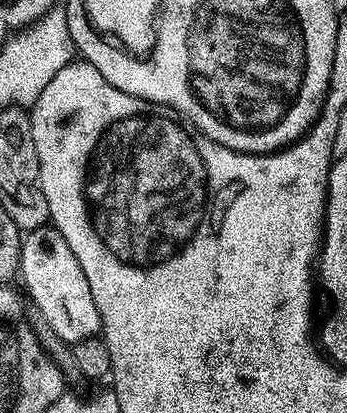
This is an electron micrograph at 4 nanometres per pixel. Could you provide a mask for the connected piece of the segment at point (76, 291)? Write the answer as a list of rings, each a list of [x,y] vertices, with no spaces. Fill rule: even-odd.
[[[45,225],[23,236],[20,245],[19,278],[34,311],[36,306],[36,311],[44,318],[45,325],[62,342],[73,345],[83,339],[97,338],[101,334],[100,314],[98,305],[94,305],[94,293],[90,293],[90,281],[86,281],[86,273],[82,273],[78,257],[70,253],[66,237],[62,237],[56,227]]]

